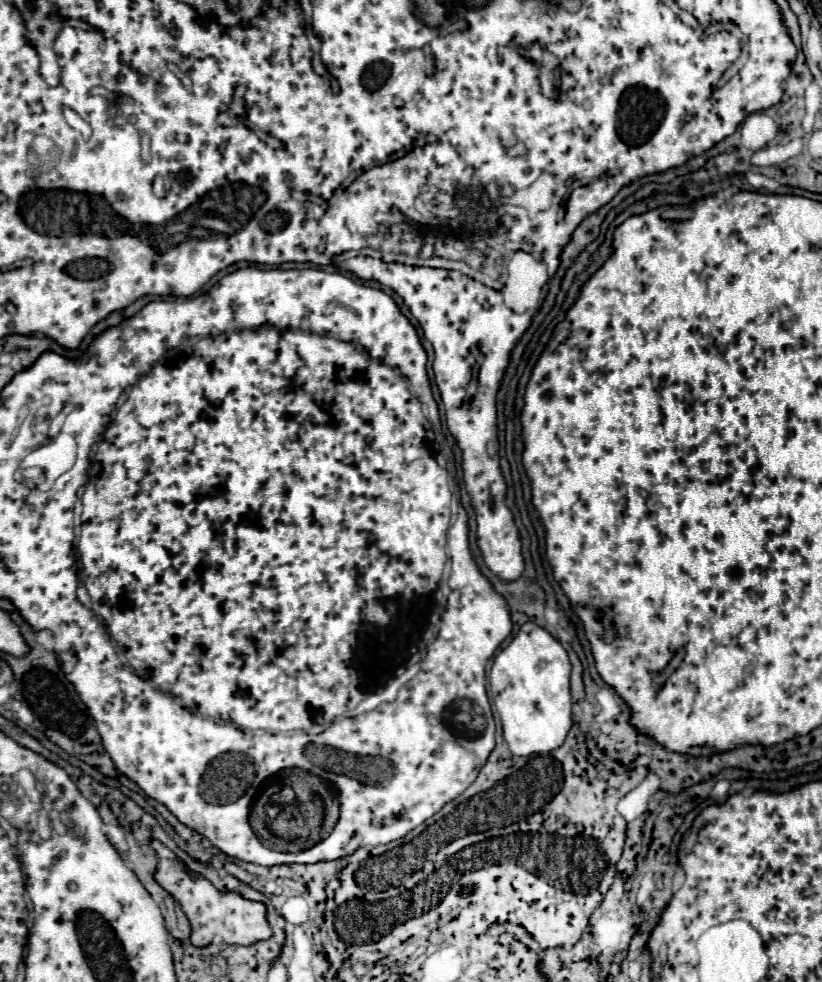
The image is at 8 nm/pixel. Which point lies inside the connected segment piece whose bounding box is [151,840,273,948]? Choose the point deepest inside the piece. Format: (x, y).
(212, 913)

